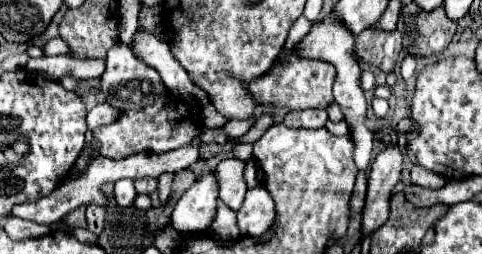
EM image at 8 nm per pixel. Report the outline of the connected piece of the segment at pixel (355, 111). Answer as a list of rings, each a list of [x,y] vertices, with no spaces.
[[[316,24],[306,38],[302,38],[298,44],[298,56],[310,56],[310,58],[318,58],[318,60],[326,60],[330,64],[336,66],[338,70],[338,78],[334,82],[334,100],[338,102],[338,106],[342,108],[346,122],[350,122],[354,126],[352,132],[352,140],[354,140],[354,162],[360,170],[366,170],[370,164],[370,154],[372,154],[372,140],[374,134],[364,126],[364,114],[366,114],[366,100],[364,100],[364,92],[358,86],[358,78],[360,78],[360,68],[356,62],[356,54],[354,54],[354,36],[350,34],[350,30],[344,24]]]

